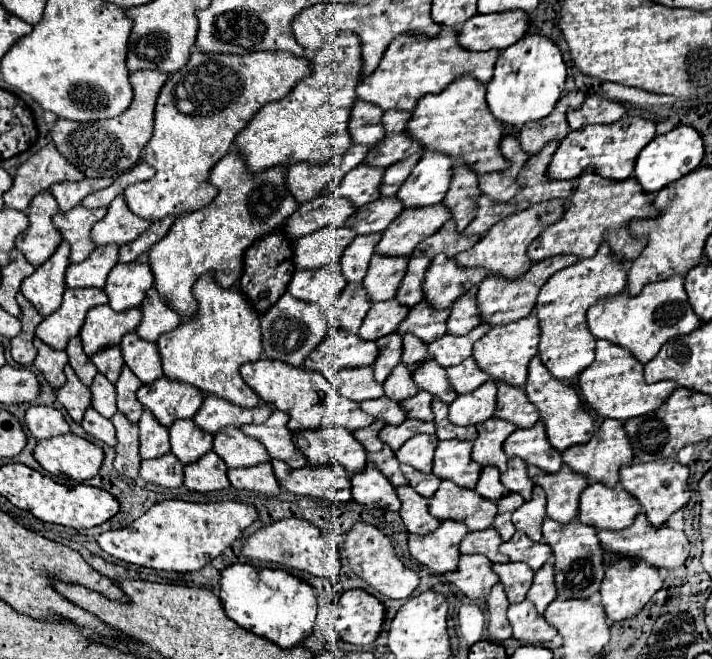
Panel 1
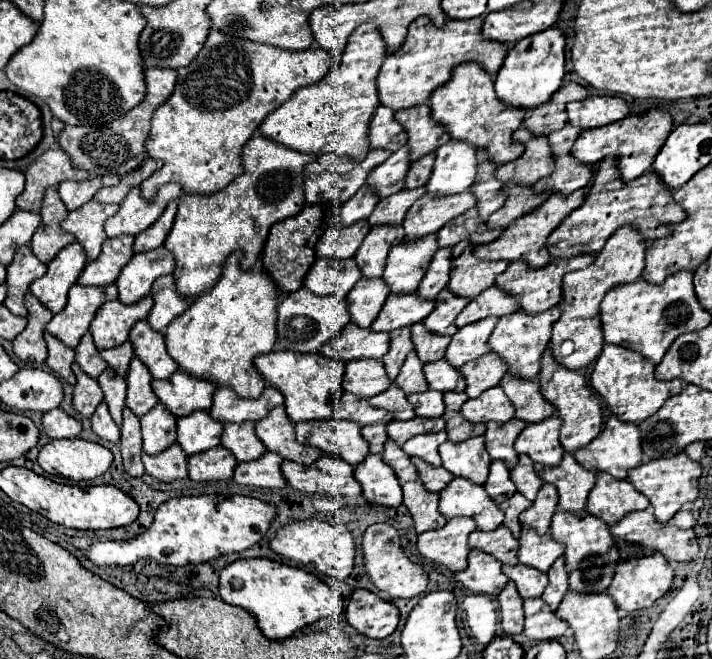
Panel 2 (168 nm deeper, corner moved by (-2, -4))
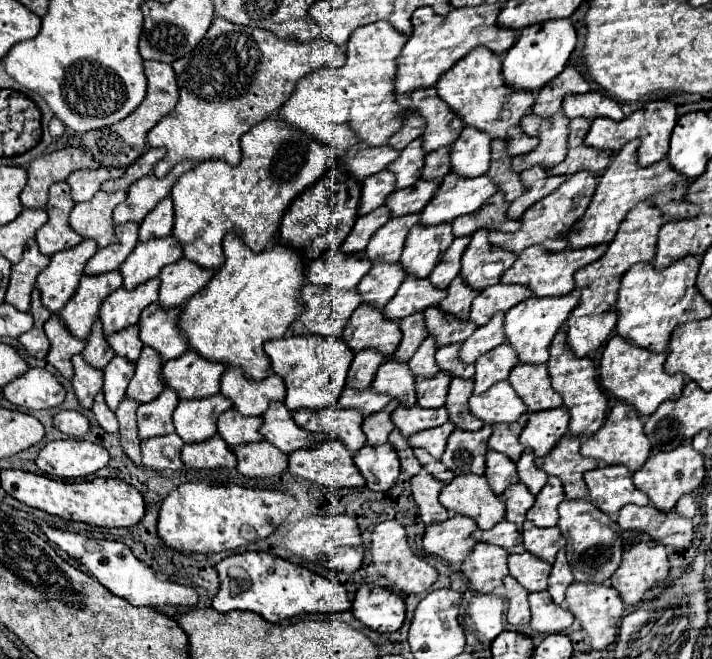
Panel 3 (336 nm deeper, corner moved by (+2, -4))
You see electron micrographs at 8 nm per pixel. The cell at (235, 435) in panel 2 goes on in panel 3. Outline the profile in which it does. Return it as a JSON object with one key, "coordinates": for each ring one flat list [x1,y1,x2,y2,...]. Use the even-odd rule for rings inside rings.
{"coordinates":[[230,408,218,418,218,434,230,448,238,448,242,444,252,444,252,442,262,442,264,438,260,438,260,432,258,432,260,422,262,422,260,416,244,418,242,414,236,414,234,408]]}

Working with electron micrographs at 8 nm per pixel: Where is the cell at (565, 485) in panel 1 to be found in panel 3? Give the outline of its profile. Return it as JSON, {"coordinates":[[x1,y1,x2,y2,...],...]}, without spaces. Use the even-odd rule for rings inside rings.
{"coordinates":[[564,436,550,454,538,458,536,464,546,474,554,474,562,480,564,494,568,500,580,500,588,496,588,488,584,484,584,472,598,466,596,460,584,458,580,454,580,440,568,436]]}

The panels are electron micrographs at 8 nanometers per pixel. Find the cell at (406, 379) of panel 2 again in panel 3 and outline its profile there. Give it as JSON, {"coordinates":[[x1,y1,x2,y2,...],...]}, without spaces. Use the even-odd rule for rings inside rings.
{"coordinates":[[426,338,420,344,420,348,414,352,414,356,408,360,408,366,414,376,432,378,440,372,440,368,434,362,434,352,436,352,436,344,432,342,432,338]]}

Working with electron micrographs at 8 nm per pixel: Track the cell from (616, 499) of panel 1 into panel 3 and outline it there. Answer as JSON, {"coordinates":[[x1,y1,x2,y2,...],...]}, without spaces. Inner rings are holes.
{"coordinates":[[604,466,584,474,590,502,608,516,616,516,622,506,648,506,650,500,632,484,632,472,624,466]]}

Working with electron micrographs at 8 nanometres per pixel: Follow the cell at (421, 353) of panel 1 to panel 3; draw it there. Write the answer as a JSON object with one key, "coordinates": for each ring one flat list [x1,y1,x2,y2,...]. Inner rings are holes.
{"coordinates":[[436,306,424,310,424,322,426,322,428,336,436,340,436,346,464,342,476,330,476,324,456,322,456,318,448,318,448,314,440,314]]}

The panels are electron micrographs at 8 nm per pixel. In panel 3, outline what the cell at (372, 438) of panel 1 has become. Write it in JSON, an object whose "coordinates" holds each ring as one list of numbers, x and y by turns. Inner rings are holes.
{"coordinates":[[392,400,384,410,380,410,380,412,376,412,376,414,364,418,364,422,362,422,362,432,366,434,370,446,382,446,382,444,386,444,388,434,394,430,394,426,392,426,392,422,390,422,390,414,392,414,392,410,394,410,396,406,398,406,398,402]]}

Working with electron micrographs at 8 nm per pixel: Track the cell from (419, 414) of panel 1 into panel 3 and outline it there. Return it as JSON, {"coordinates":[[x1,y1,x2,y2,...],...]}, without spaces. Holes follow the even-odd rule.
{"coordinates":[[436,374,436,378,416,378,416,400,422,408,440,408,446,402,448,374]]}

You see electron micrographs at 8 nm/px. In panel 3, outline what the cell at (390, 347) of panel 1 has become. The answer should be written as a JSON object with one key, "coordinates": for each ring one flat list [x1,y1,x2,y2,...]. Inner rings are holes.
{"coordinates":[[422,312,420,314,412,314,404,320,400,320,400,330,402,330,402,340,398,350,392,354,392,358,400,364,406,364,408,358,416,352,416,348,420,346,420,342,428,336,424,330,424,318]]}

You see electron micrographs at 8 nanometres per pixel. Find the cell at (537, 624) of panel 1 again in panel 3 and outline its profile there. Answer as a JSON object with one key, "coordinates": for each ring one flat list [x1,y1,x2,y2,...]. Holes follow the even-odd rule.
{"coordinates":[[534,592,528,596,530,600,530,628,534,632,542,632,542,634,558,634,564,632,572,622,572,614,568,610,564,610,562,606,556,606,552,602,552,598,548,598,548,592]]}

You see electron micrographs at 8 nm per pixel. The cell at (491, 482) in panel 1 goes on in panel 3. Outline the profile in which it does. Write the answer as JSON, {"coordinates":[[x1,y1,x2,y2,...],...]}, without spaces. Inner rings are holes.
{"coordinates":[[488,452,486,454,486,480,492,488,494,494,502,496,502,492,516,484,516,464,506,456,506,454,500,454,500,452]]}

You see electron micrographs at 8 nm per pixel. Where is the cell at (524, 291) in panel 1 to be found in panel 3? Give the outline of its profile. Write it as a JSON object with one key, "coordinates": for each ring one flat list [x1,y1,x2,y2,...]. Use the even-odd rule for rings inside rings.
{"coordinates":[[606,244,600,246,588,246,588,248,580,248,580,250,562,250,562,252,546,252,540,250,538,246,524,250,516,262,502,274,500,282,502,284,522,284,528,286,532,290,534,296,542,298,542,296,564,296,568,292,572,292,574,288,574,272,594,260,598,260,602,254,606,252]]}

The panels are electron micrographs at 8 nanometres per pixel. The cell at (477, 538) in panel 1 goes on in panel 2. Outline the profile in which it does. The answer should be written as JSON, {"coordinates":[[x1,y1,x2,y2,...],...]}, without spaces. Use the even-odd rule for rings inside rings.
{"coordinates":[[500,526,492,532,474,530,470,534,470,546,478,550,486,550,494,558,498,558,502,564,518,564,520,544,506,526]]}

